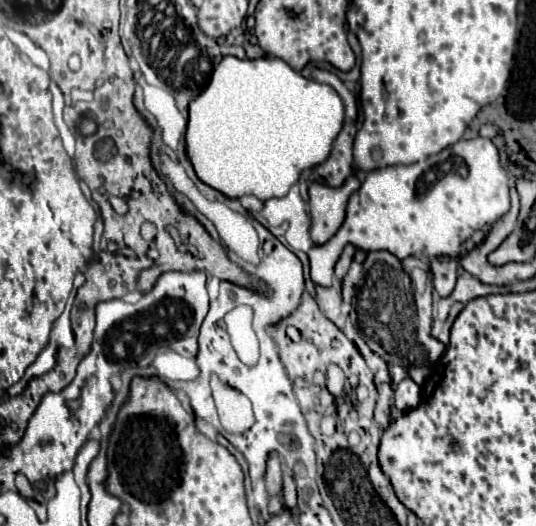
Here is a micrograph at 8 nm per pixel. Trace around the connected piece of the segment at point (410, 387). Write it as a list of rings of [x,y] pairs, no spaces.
[[[406,376],[402,382],[396,384],[394,388],[394,404],[398,410],[408,410],[408,408],[416,408],[420,404],[420,386]]]

